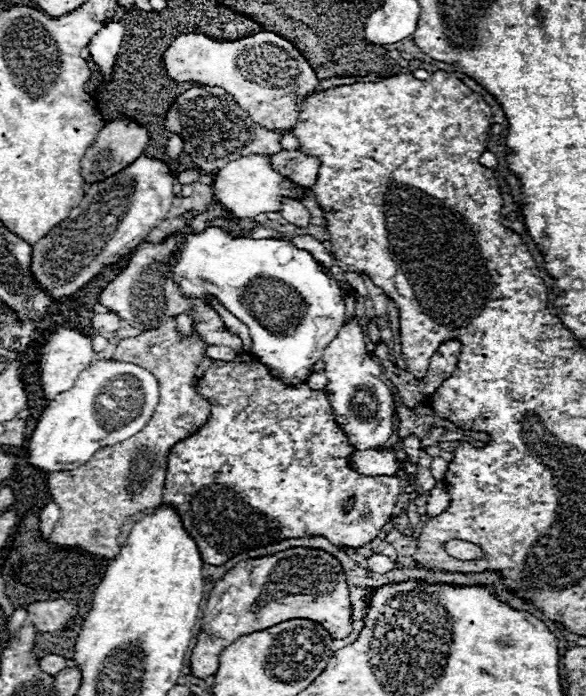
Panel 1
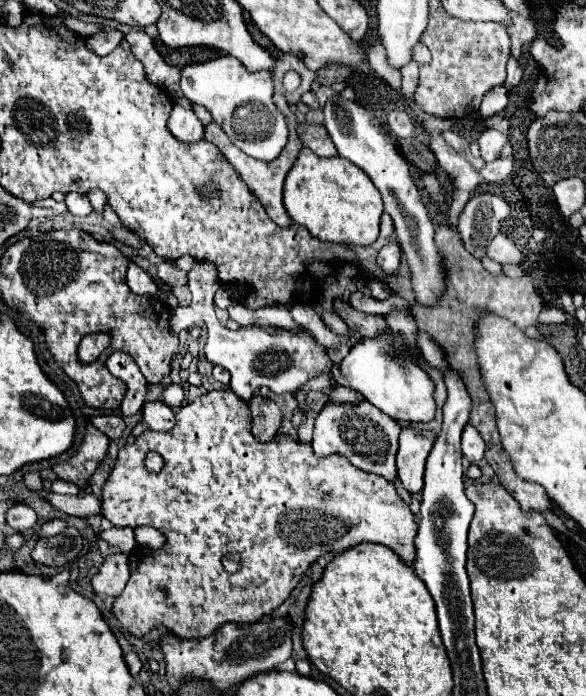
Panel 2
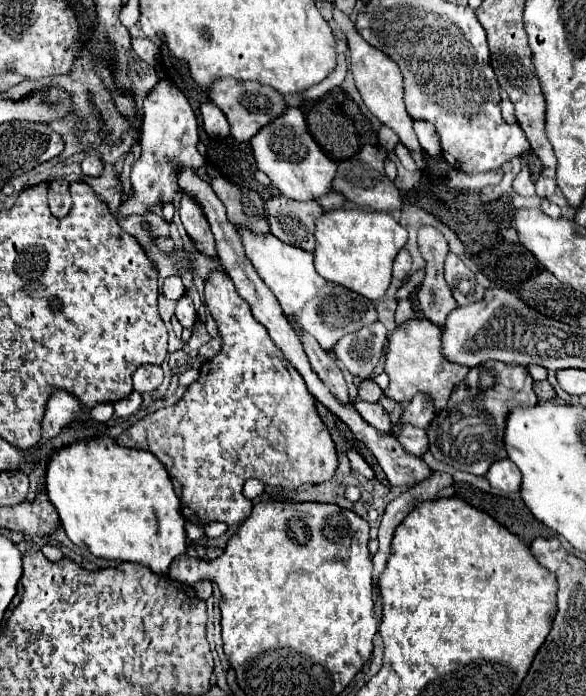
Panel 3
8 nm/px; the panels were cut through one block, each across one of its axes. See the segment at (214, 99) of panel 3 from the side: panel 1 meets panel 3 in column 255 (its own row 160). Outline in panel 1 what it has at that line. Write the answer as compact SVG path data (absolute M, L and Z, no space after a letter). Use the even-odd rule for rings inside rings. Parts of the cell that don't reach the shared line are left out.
M116 118L108 124L104 124L102 132L98 132L96 140L88 148L88 152L84 154L84 160L80 164L86 184L96 184L100 180L106 180L108 176L114 176L116 172L124 170L128 164L132 164L132 160L136 160L136 156L140 156L144 152L144 146L148 144L148 140L150 140L148 132L142 126L128 122L126 118Z

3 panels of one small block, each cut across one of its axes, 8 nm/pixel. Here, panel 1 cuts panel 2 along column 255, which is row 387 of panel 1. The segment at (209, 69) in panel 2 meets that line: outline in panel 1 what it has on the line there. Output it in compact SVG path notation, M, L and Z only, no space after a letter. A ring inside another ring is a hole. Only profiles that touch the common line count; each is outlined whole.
M96 360L78 376L74 388L54 396L44 408L28 442L30 464L54 472L74 470L86 464L100 448L138 434L150 420L156 404L158 382L148 370L132 362Z

